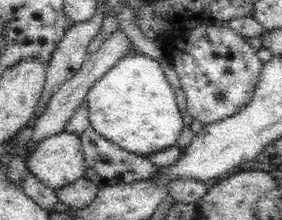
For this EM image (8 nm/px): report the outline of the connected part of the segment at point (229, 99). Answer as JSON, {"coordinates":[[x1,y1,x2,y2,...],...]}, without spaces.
{"coordinates":[[204,20,203,23,198,23,194,29,183,28,173,37,163,38,162,43,164,56,179,75,181,89,186,98,186,109,194,121,198,121,202,126,222,121,232,117,236,111,240,111,250,101,256,81,260,77,263,62,258,56,258,50,252,47,246,37,238,31,219,22]]}

